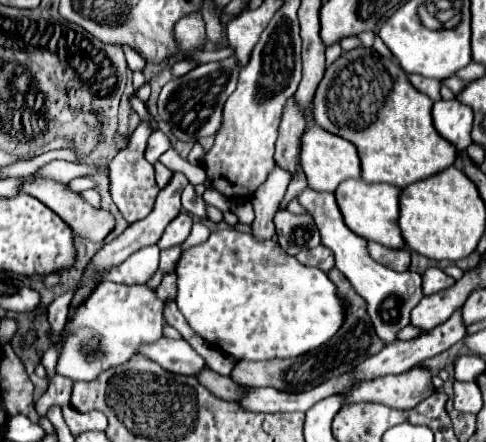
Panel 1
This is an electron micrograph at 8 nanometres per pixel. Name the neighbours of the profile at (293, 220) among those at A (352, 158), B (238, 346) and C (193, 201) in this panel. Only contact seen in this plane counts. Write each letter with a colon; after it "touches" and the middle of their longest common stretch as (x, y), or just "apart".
A: apart
B: touches (284, 249)
C: apart

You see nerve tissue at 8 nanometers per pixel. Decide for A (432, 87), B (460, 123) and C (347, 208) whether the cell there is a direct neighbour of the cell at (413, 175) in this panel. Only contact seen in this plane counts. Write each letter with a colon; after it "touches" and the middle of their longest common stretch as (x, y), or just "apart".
A: touches (418, 90)
B: touches (438, 131)
C: touches (382, 182)

